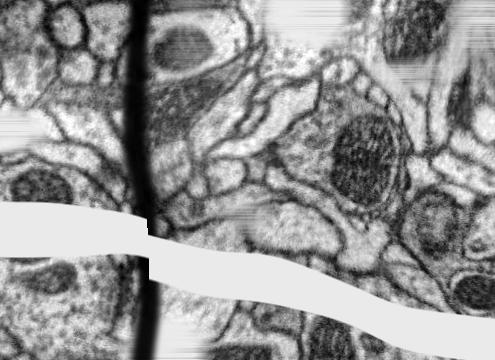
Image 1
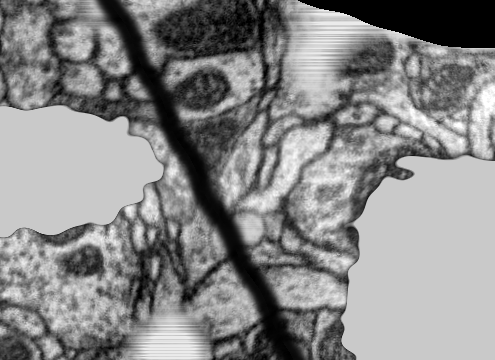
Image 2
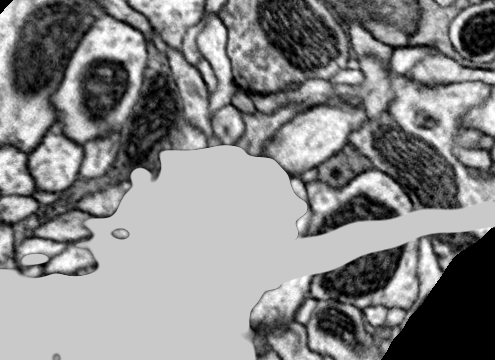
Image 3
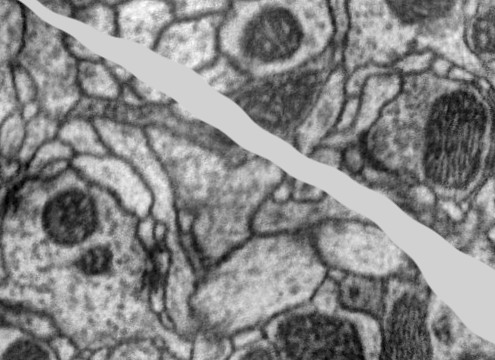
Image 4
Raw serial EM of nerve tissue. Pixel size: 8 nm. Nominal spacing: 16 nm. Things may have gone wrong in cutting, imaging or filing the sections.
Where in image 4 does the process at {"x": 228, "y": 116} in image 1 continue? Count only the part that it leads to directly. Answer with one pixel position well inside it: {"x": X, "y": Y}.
{"x": 316, "y": 127}

